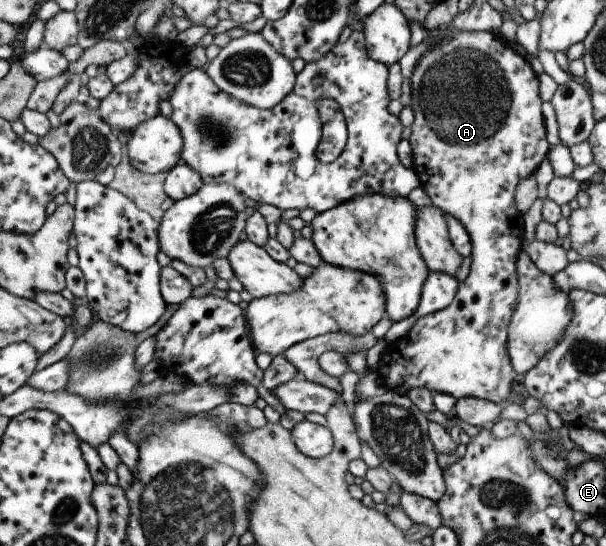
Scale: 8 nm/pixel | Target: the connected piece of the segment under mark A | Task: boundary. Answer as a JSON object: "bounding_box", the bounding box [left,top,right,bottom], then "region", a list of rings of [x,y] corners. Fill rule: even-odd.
{"bounding_box":[375,31,549,405],"region":[[[451,31],[441,37],[441,42],[436,42],[426,50],[422,58],[418,58],[409,77],[410,103],[409,108],[413,113],[410,136],[407,141],[411,149],[411,167],[417,175],[420,187],[428,195],[431,203],[439,208],[448,216],[456,218],[468,232],[471,243],[471,259],[469,261],[469,270],[463,280],[458,281],[458,287],[452,302],[443,310],[433,311],[432,313],[420,316],[409,328],[406,335],[398,338],[396,341],[386,343],[383,349],[382,357],[377,363],[375,372],[381,378],[385,389],[401,396],[414,388],[424,388],[430,393],[436,392],[446,394],[456,399],[460,398],[478,398],[491,401],[496,405],[506,405],[508,393],[512,384],[521,378],[511,369],[511,363],[506,351],[507,325],[511,318],[513,307],[516,303],[518,282],[515,272],[515,261],[518,252],[521,249],[522,238],[522,214],[516,211],[514,203],[514,190],[521,179],[529,175],[537,175],[539,169],[544,165],[549,144],[546,142],[546,130],[544,121],[540,113],[541,100],[538,96],[538,78],[536,77],[530,63],[524,55],[519,55],[510,43],[500,34],[489,31]]]}

